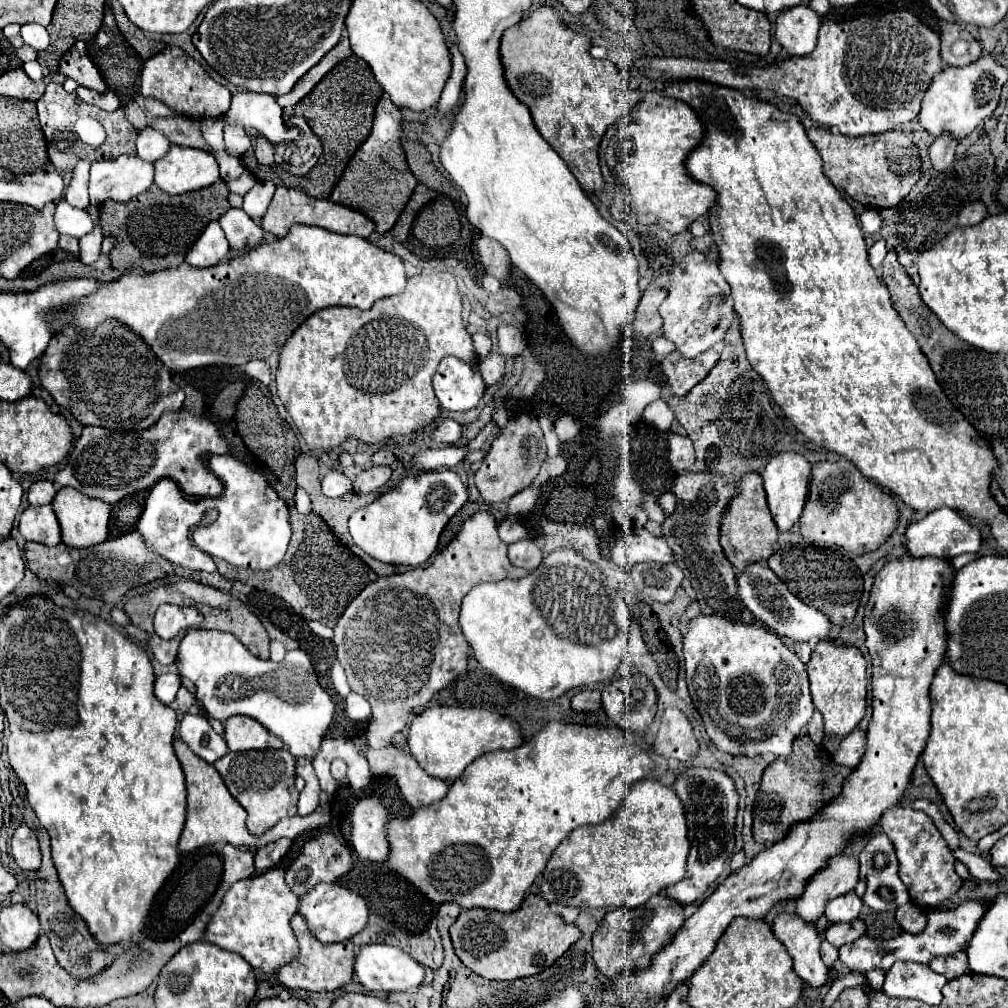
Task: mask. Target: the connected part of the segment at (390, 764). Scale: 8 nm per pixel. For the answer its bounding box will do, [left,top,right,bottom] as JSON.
[363,746,449,808]

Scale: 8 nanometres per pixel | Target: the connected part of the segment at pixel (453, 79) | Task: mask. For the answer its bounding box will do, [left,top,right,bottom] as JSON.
[439,46,465,112]

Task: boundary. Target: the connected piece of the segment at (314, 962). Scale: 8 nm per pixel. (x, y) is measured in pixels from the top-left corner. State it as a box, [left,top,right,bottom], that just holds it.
[275,912,355,992]

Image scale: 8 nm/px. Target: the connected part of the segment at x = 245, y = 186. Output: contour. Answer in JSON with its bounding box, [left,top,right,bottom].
[226,169,257,196]

